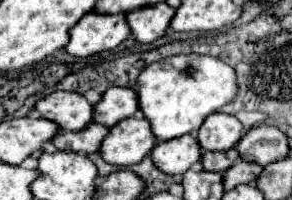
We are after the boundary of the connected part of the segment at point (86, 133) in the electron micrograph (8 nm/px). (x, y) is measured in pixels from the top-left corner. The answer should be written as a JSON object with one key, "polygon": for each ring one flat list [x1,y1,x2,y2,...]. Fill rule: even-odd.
{"polygon":[[89,123,81,131,59,131,57,137,51,139,51,143,63,151,75,151,75,153,89,155,99,149,105,133,107,133,107,127,99,123]]}

